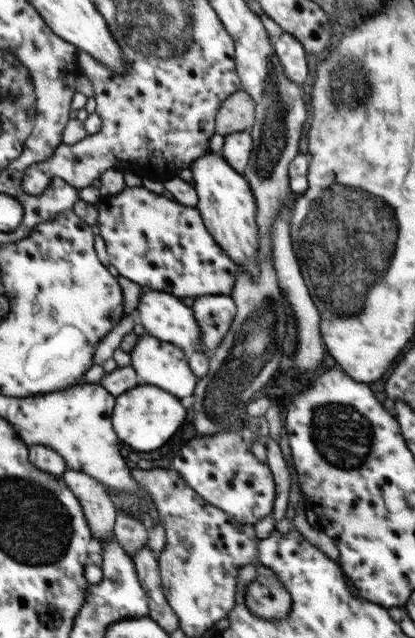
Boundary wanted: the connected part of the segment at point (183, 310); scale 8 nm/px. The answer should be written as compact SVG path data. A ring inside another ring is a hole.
M145 288L141 299L139 299L139 307L136 309L136 314L139 320L141 320L143 328L150 336L162 342L173 344L182 351L193 350L193 352L202 352L201 330L197 326L193 310L186 306L178 297Z

